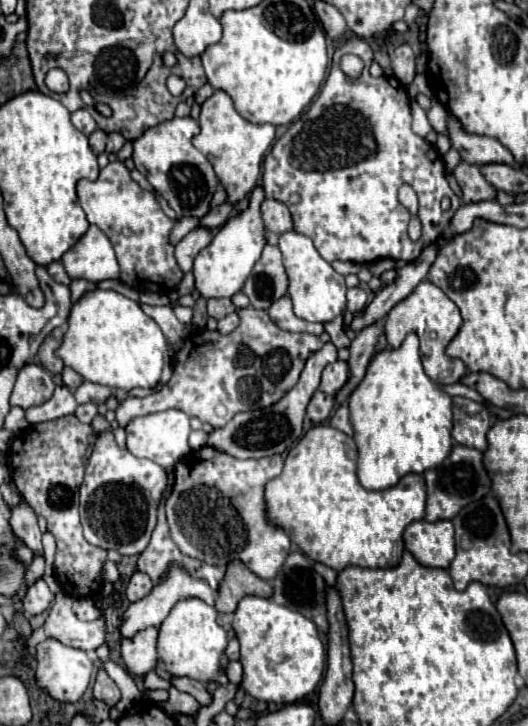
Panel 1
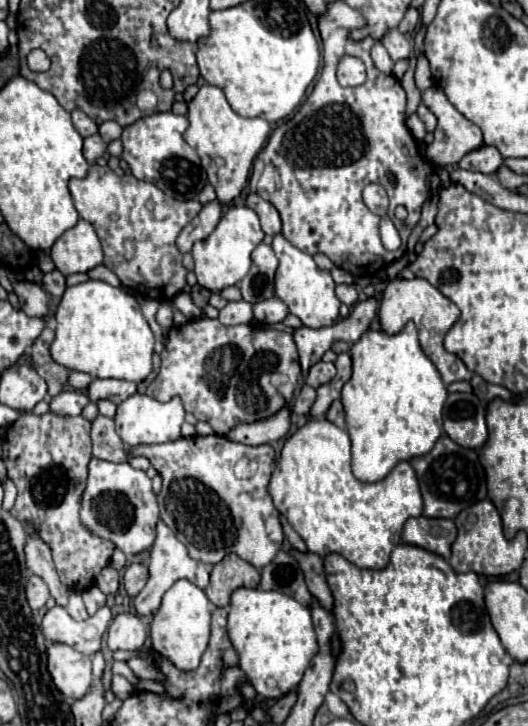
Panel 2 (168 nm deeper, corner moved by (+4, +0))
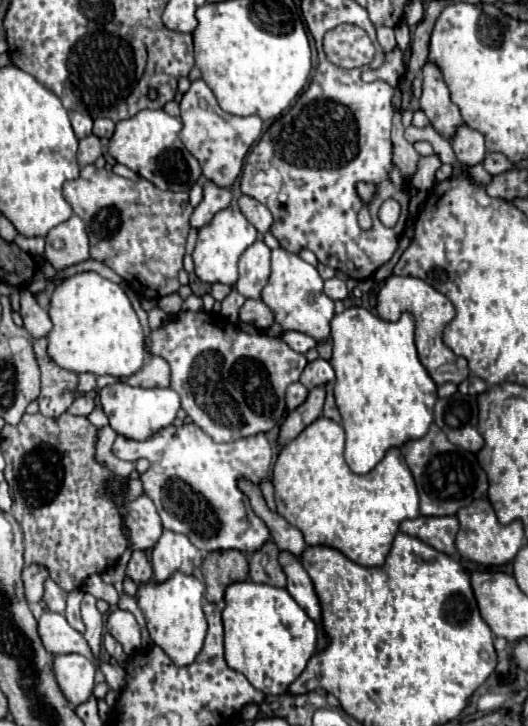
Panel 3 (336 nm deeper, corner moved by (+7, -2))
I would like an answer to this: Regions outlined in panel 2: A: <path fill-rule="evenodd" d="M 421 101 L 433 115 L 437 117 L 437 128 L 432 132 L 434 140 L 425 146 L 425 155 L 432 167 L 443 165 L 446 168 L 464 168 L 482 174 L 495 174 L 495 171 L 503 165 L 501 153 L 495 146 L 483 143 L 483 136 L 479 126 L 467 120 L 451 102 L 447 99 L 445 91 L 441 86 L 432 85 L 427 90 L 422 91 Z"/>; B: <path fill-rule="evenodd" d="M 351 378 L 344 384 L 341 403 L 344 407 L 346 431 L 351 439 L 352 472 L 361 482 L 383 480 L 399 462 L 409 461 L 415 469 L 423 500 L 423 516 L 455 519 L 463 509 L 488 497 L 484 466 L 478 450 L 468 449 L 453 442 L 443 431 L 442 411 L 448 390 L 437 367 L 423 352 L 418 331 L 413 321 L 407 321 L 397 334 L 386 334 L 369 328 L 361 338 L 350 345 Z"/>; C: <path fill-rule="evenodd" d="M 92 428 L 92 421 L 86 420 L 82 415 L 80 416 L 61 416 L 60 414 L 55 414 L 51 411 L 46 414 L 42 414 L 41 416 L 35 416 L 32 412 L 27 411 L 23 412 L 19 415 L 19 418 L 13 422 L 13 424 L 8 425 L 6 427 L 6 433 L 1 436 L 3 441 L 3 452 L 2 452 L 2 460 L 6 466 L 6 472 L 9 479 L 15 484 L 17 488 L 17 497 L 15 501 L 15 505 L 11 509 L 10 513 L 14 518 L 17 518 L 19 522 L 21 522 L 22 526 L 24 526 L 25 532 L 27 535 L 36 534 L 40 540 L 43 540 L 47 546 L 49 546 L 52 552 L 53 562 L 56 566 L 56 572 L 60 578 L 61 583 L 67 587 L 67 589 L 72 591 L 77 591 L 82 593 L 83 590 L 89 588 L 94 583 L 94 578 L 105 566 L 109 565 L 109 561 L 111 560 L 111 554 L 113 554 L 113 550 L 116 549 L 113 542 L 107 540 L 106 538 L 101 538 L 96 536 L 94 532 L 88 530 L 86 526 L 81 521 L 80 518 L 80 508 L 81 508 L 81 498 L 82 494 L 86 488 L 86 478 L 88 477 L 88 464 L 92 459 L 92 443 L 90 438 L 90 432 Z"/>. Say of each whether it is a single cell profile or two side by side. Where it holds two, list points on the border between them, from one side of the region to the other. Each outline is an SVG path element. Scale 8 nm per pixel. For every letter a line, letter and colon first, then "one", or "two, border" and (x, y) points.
A: two, border (483, 145), (471, 149), (457, 165)
B: two, border (443, 432), (426, 453), (411, 457), (408, 460)
C: one

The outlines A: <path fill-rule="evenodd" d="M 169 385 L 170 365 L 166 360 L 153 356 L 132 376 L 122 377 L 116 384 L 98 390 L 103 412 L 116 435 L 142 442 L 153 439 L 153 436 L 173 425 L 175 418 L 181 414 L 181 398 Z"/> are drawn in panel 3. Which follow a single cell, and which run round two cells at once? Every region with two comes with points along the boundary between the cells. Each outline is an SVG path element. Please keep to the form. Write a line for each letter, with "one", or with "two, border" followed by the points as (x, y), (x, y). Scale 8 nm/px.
A: two, border (119, 382), (122, 381), (134, 387), (168, 387)

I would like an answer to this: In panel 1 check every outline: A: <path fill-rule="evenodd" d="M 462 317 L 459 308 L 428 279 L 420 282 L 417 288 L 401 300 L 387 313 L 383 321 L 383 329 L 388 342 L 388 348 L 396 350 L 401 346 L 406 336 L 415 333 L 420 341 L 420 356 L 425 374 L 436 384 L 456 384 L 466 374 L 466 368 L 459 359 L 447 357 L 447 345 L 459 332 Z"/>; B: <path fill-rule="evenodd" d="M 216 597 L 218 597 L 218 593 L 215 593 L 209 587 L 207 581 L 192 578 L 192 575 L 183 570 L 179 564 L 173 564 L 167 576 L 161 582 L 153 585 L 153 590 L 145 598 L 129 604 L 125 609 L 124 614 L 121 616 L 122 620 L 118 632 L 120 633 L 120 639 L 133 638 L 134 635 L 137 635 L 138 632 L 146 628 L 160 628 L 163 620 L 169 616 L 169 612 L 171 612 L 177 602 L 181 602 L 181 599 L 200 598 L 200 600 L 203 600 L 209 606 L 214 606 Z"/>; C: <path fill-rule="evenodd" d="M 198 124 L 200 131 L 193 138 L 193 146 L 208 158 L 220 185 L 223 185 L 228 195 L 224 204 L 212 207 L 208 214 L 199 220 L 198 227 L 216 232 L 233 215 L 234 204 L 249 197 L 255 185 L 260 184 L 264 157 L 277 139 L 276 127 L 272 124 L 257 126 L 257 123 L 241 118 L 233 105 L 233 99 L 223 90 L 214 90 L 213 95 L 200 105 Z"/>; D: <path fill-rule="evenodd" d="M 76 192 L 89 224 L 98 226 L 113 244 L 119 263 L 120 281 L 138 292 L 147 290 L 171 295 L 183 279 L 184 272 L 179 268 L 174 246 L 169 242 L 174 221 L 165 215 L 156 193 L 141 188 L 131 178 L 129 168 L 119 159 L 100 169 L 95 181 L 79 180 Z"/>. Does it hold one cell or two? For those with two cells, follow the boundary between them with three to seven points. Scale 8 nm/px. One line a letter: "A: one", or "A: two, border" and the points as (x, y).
A: one
B: one
C: one
D: one

